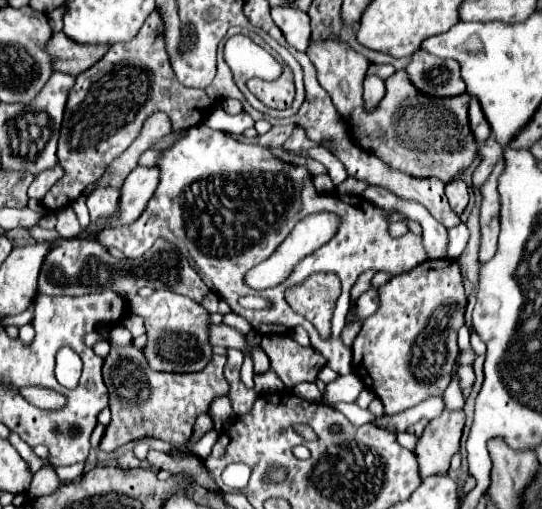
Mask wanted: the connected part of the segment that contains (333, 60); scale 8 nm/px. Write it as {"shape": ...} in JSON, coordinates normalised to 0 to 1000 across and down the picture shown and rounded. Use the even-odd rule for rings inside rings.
{"shape":[[[622,73],[596,81],[574,77],[563,104],[585,136],[589,167],[607,183],[618,214],[640,242],[648,273],[666,293],[677,293],[685,305],[696,305],[729,336],[780,352],[803,348],[817,360],[832,360],[836,352],[854,344],[880,308],[884,285],[873,273],[862,234],[862,210],[869,194],[862,183],[828,194],[799,194],[792,187],[777,187],[762,171],[751,139],[732,139],[710,163],[710,191],[688,218],[677,218],[670,202],[666,167],[670,130],[675,130],[677,116],[666,104],[651,100]],[[685,293],[703,293],[703,301],[692,301]]]}

